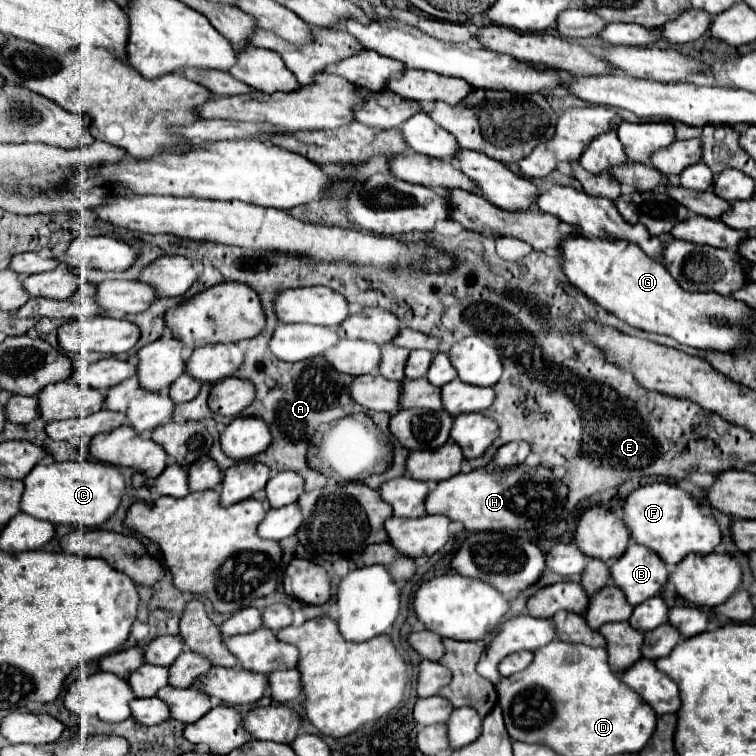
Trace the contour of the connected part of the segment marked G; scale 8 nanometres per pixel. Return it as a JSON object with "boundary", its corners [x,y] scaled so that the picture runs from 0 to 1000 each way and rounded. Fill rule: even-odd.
{"boundary":[[[770,308],[749,311],[741,319],[738,343],[743,361],[762,382],[831,430],[857,440],[884,443],[902,456],[929,464],[971,464],[992,454],[989,446],[974,435],[976,427],[989,422],[989,403],[947,388],[905,385],[889,364],[884,364],[884,356],[876,348],[857,340],[836,319],[780,313]]]}

